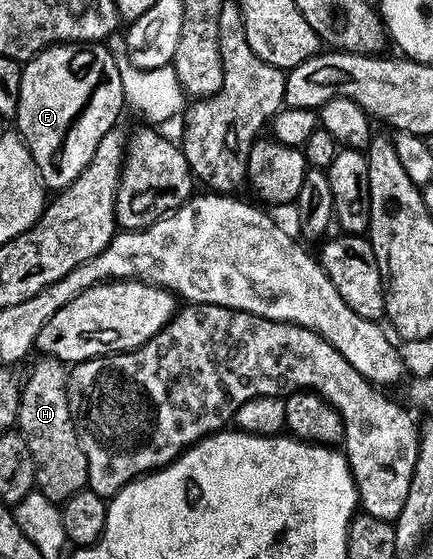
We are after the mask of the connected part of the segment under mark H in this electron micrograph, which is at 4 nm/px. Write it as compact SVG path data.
M50 356L37 359L21 386L16 425L34 459L37 492L51 501L63 503L68 501L70 495L87 488L89 463L81 449L76 424L69 409L67 366Z

